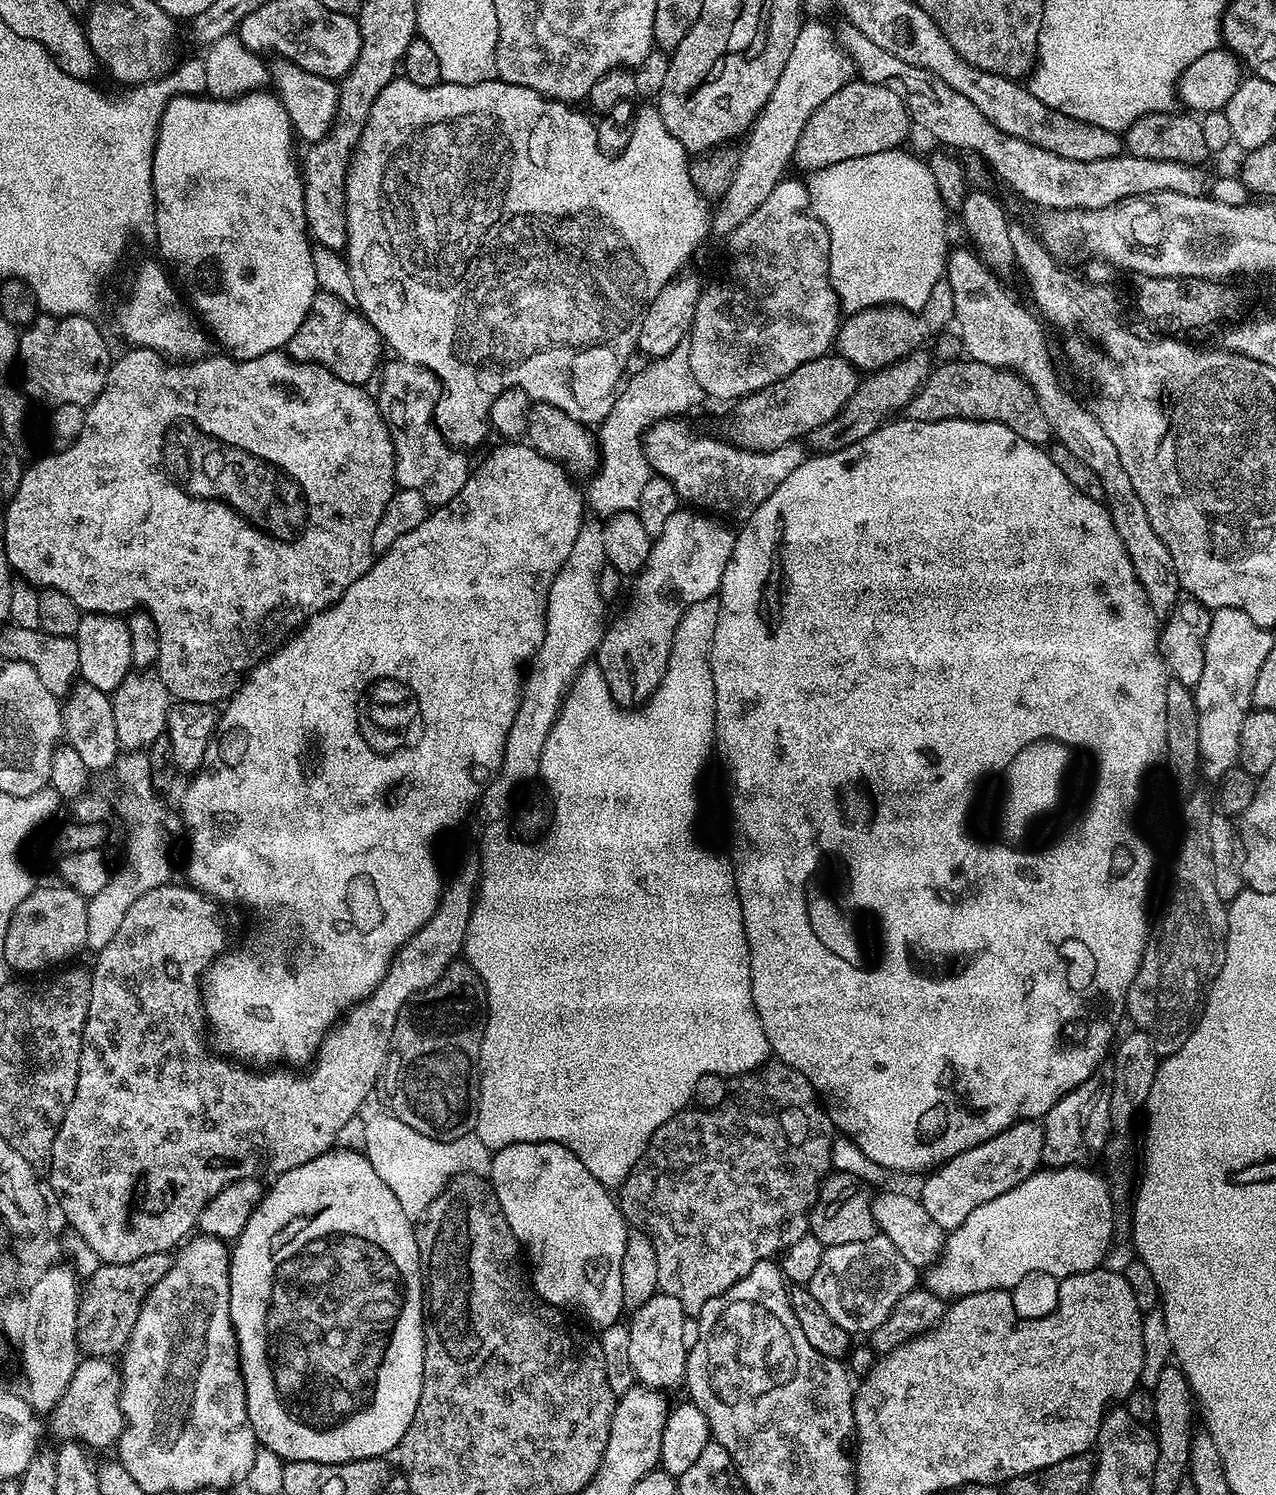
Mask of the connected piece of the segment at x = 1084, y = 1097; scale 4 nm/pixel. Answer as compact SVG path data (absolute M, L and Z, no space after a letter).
M1103 1075L1091 1076L1086 1082L1082 1082L1074 1090L1070 1090L1060 1098L1060 1101L1049 1110L1042 1118L1044 1129L1044 1149L1042 1150L1042 1161L1049 1168L1071 1168L1083 1165L1088 1162L1091 1156L1099 1154L1110 1140L1112 1126L1112 1107L1110 1098L1112 1097L1112 1086Z

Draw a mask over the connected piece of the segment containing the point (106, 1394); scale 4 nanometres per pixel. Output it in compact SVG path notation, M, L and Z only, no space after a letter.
M103 1356L81 1359L74 1370L74 1378L70 1378L70 1386L62 1394L62 1398L56 1401L54 1409L54 1416L64 1416L64 1412L68 1412L68 1416L76 1416L76 1412L80 1412L80 1416L88 1413L88 1421L80 1424L78 1437L85 1445L93 1444L96 1448L108 1448L111 1444L113 1447L119 1441L120 1435L124 1433L124 1415L118 1399L118 1368L115 1363L111 1364L112 1362L111 1359Z

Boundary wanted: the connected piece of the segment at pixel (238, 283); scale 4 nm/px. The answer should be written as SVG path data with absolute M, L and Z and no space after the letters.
M257 90L235 98L201 98L199 95L177 94L164 108L164 113L160 115L160 127L154 132L154 147L150 153L150 163L152 193L156 196L154 233L156 232L156 240L160 243L160 252L172 263L171 271L173 273L176 271L180 275L181 282L188 287L188 292L192 295L191 307L198 313L207 331L211 335L213 332L228 347L225 349L231 350L240 358L261 356L288 345L292 335L300 329L302 322L308 317L312 300L318 291L312 261L313 245L310 243L304 209L304 177L301 165L298 160L296 164L295 158L292 157L292 136L294 140L294 127L284 109L283 101L268 90Z

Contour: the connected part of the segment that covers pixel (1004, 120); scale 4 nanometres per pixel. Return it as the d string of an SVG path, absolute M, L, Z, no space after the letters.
M919 5L913 13L914 16L908 19L910 29L904 47L897 50L895 56L913 67L923 68L932 73L935 79L944 82L963 97L969 98L970 102L978 107L979 112L985 114L987 120L994 122L1004 133L1022 138L1032 145L1041 146L1070 161L1100 161L1102 158L1112 158L1123 153L1123 139L1119 133L1070 118L1061 111L1054 111L1034 97L1031 89L1018 86L1019 83L1015 79L970 66L950 45L941 28Z

